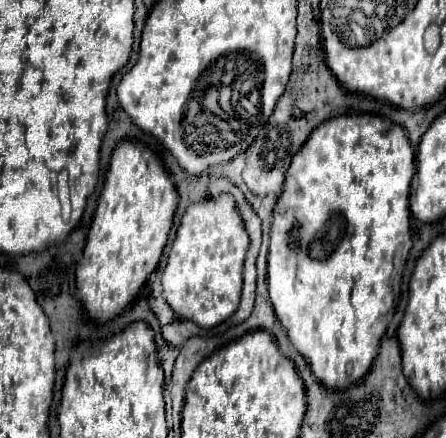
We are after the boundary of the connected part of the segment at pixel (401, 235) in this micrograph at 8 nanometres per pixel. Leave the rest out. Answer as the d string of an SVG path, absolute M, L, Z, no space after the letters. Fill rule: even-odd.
M347 112L335 118L329 118L323 122L323 126L317 126L307 142L299 148L299 154L295 154L287 178L285 178L285 188L283 194L279 196L275 210L273 210L273 224L271 224L271 246L269 246L269 258L267 258L267 276L269 276L269 298L273 302L273 310L287 328L287 336L291 338L291 344L299 354L305 356L309 362L313 374L317 380L323 382L323 386L341 390L357 380L361 380L367 370L373 364L373 358L379 352L379 340L387 330L387 324L393 316L393 294L399 288L401 272L405 268L405 260L411 250L411 212L409 212L409 184L415 174L415 150L413 144L407 138L407 132L403 126L393 124L387 118L373 116L373 114L357 114L357 112Z

